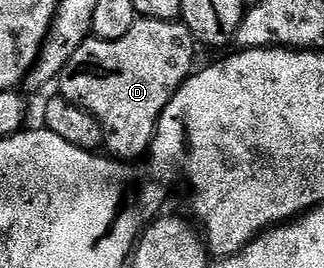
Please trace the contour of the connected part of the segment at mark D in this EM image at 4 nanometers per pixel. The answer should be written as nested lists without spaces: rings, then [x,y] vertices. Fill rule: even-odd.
[[[141,18],[133,25],[131,32],[127,32],[127,36],[119,36],[119,40],[110,42],[90,36],[63,68],[59,79],[60,97],[91,112],[91,116],[99,120],[105,137],[104,149],[112,157],[130,160],[129,158],[137,158],[140,154],[148,155],[162,112],[177,89],[194,73],[193,46],[195,47],[193,33],[180,20],[164,22],[154,18]]]

